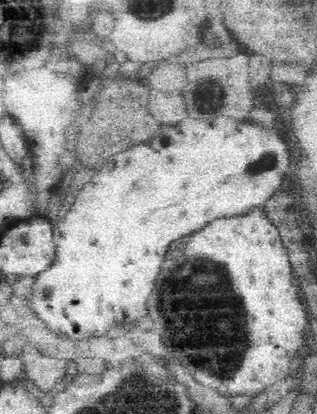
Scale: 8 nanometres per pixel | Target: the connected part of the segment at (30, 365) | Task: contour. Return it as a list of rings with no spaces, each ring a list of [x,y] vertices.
[[[32,342],[26,344],[20,358],[24,361],[27,379],[47,393],[54,393],[55,384],[64,378],[69,361],[45,356]]]

